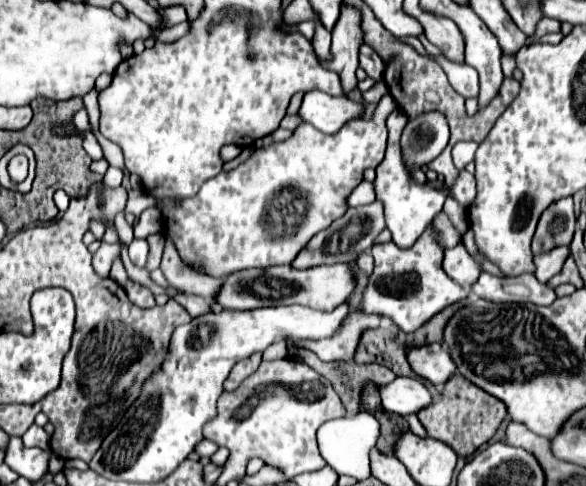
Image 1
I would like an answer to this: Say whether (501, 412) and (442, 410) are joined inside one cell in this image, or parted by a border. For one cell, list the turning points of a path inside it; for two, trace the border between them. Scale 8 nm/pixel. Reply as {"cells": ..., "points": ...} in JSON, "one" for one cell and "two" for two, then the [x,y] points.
{"cells":"one","points":[[486,416],[480,408]]}

